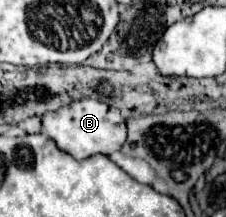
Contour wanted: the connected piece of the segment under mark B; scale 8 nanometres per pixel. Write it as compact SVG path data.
M79 99L57 111L49 111L41 117L41 125L43 133L49 135L61 151L73 155L75 159L87 159L97 153L111 155L123 147L127 137L125 119L119 109L97 99Z

